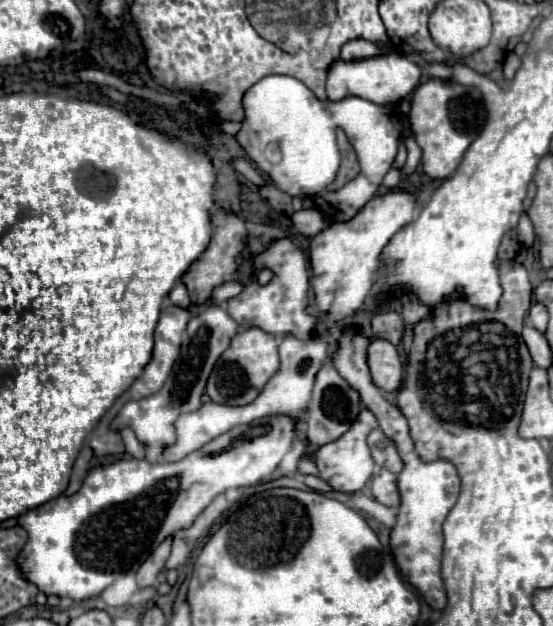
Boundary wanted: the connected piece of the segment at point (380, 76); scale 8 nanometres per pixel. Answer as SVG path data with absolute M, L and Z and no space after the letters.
M386 52L380 56L352 60L352 62L336 60L328 70L326 94L332 102L338 102L346 96L358 96L376 104L396 104L404 96L408 96L420 84L422 78L448 78L450 80L450 76L452 76L450 64L428 64L428 68L420 68L398 52Z

